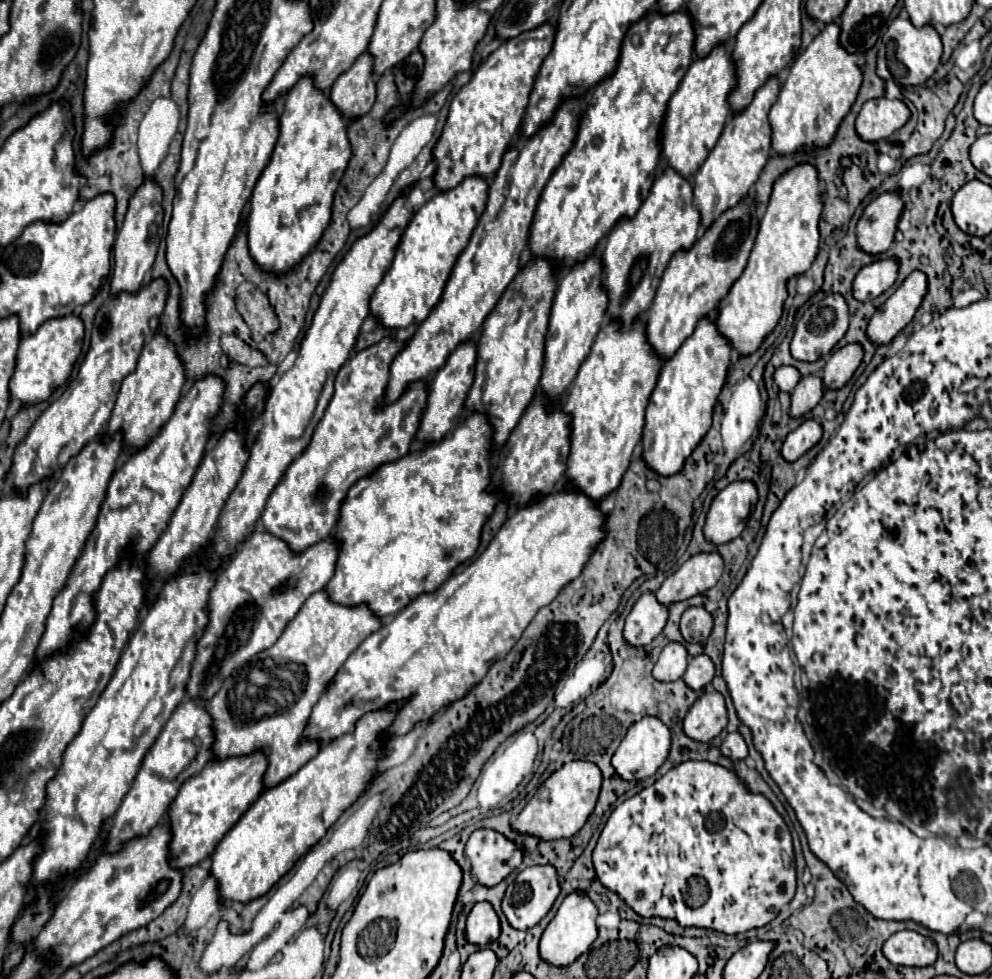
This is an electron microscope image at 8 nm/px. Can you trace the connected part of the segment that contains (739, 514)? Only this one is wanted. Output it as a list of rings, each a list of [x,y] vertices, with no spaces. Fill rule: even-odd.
[[[752,482],[728,484],[710,504],[704,524],[704,538],[716,546],[738,538],[756,500],[758,494]]]

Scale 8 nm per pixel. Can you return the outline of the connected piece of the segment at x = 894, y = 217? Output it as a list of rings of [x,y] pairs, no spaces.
[[[884,192],[872,200],[856,226],[858,248],[866,254],[886,252],[894,240],[900,212],[902,200],[896,192]]]

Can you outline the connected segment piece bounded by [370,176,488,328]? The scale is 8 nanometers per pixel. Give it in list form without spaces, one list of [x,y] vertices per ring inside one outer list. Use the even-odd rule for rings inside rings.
[[[470,176],[456,188],[434,194],[414,212],[396,248],[392,264],[370,300],[370,314],[376,316],[384,328],[406,328],[426,320],[432,308],[440,302],[448,276],[462,250],[468,246],[486,208],[486,200],[488,182],[482,176]]]

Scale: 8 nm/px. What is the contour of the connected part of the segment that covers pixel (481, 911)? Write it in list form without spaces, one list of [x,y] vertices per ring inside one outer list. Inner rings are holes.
[[[478,902],[466,918],[466,940],[480,948],[500,936],[500,920],[488,902]]]

